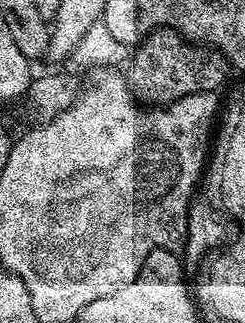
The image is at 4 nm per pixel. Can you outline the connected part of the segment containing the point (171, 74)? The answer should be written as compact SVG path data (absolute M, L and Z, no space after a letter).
M159 28L138 43L128 68L128 86L139 103L165 104L184 96L217 91L226 78L228 63L217 50L192 42L177 30Z

